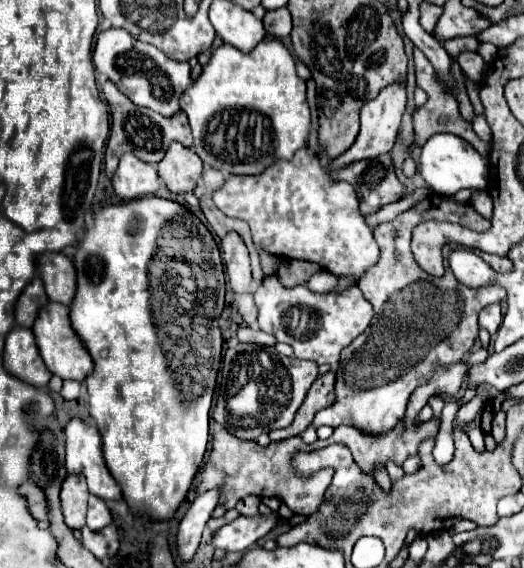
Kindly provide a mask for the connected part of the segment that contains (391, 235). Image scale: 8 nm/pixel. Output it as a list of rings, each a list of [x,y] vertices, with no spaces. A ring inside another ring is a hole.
[[[430,195],[394,221],[380,223],[374,229],[380,259],[358,281],[360,291],[374,307],[374,319],[354,343],[342,349],[334,385],[336,401],[316,413],[314,427],[352,425],[372,437],[386,435],[404,415],[412,391],[430,381],[438,365],[454,365],[472,349],[478,337],[480,309],[506,299],[506,291],[500,285],[482,289],[460,285],[450,267],[446,267],[442,277],[432,277],[420,269],[410,251],[410,241],[414,227],[430,219],[458,223],[472,231],[486,231],[490,227],[490,221],[478,215],[470,203],[454,203],[440,195]]]

